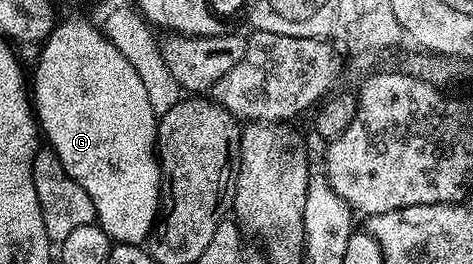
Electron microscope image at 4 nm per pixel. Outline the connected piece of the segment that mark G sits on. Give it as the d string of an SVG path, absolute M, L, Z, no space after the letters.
M69 16L65 21L54 23L53 32L40 45L41 53L37 56L37 69L31 72L31 103L39 125L39 132L42 137L45 136L53 149L53 153L63 164L63 170L91 198L91 202L97 211L96 223L109 236L110 241L119 244L139 244L144 245L148 241L149 233L153 231L153 226L157 222L157 214L161 207L161 166L157 158L157 121L158 116L151 110L151 98L147 98L147 89L144 88L139 74L135 74L135 66L119 54L119 50L112 42L105 37L104 31L97 28L89 20L84 20L81 16Z

